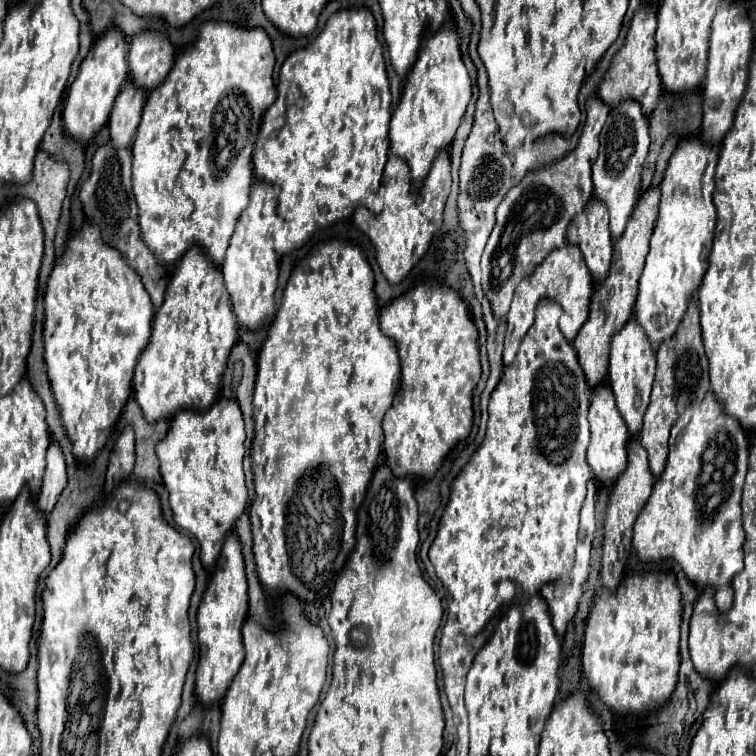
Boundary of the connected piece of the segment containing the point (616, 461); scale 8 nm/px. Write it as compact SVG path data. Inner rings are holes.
M601 383L593 389L593 399L591 399L587 421L589 421L589 429L591 429L591 443L589 443L589 449L587 449L587 463L591 465L597 481L613 483L623 473L623 469L627 465L629 431L627 431L625 421L621 419L617 407L615 407L615 397L613 397L607 383Z

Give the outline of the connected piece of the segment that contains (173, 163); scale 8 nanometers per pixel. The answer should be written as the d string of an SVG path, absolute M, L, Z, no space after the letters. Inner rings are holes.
M207 21L199 29L197 39L175 59L167 81L149 93L131 147L133 193L139 207L143 239L161 263L177 263L191 245L199 245L217 265L223 261L235 223L251 191L251 153L261 117L277 97L271 77L273 65L273 45L263 29L239 29L227 21ZM223 99L225 111L219 111Z

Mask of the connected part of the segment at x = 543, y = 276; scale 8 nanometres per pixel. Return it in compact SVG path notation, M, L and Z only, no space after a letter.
M567 243L565 247L555 247L535 269L531 275L527 275L515 289L515 297L511 301L511 309L507 313L507 335L505 335L505 351L503 351L503 361L509 365L525 337L525 331L533 323L533 307L537 305L539 299L553 299L561 305L561 331L567 337L567 341L573 341L577 331L587 319L589 311L589 299L593 293L593 277L583 261L583 255L579 253L577 245Z

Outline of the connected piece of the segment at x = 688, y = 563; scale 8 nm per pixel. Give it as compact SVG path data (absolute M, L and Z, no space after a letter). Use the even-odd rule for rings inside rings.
M709 391L701 401L697 401L695 405L689 405L677 419L677 423L671 429L671 437L669 437L669 457L667 457L667 465L663 475L655 481L653 485L653 493L647 499L645 507L641 509L635 527L633 527L633 547L639 555L639 559L643 561L657 561L657 559L665 559L671 557L675 559L681 569L685 571L685 575L689 577L689 581L693 581L699 587L705 585L713 585L717 589L715 601L721 613L725 613L731 607L731 581L735 575L739 575L743 571L743 529L741 529L741 489L743 489L743 481L745 481L745 473L747 473L747 455L749 455L749 433L743 429L739 429L739 421L735 421L735 417L727 417L727 413L723 413L723 405L719 405L719 401L715 401L713 393Z

